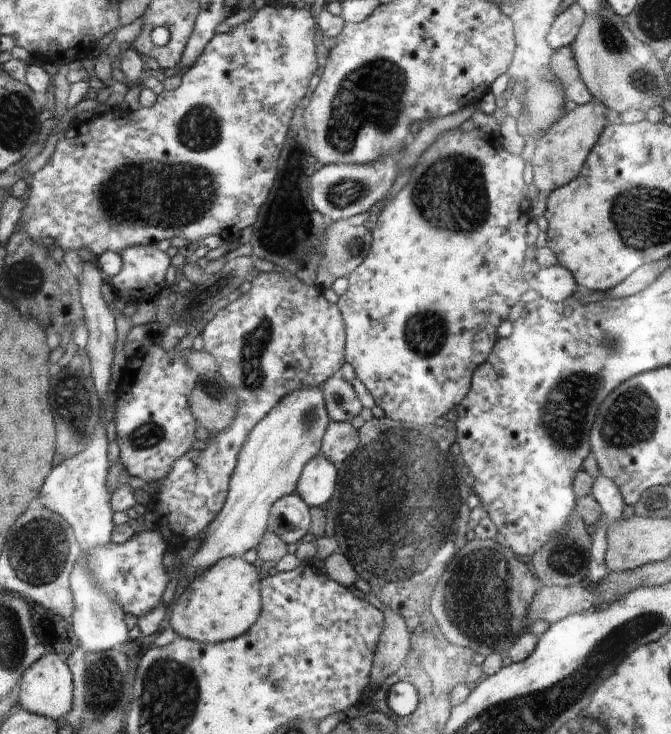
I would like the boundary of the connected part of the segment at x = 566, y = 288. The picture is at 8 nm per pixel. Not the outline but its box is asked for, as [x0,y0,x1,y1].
[532,264,577,303]

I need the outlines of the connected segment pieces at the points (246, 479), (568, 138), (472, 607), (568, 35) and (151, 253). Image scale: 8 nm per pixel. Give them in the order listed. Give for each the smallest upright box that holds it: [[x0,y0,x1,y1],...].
[[184,387,331,581],[531,101,604,218],[432,538,544,656],[547,2,585,50],[111,245,170,301]]

